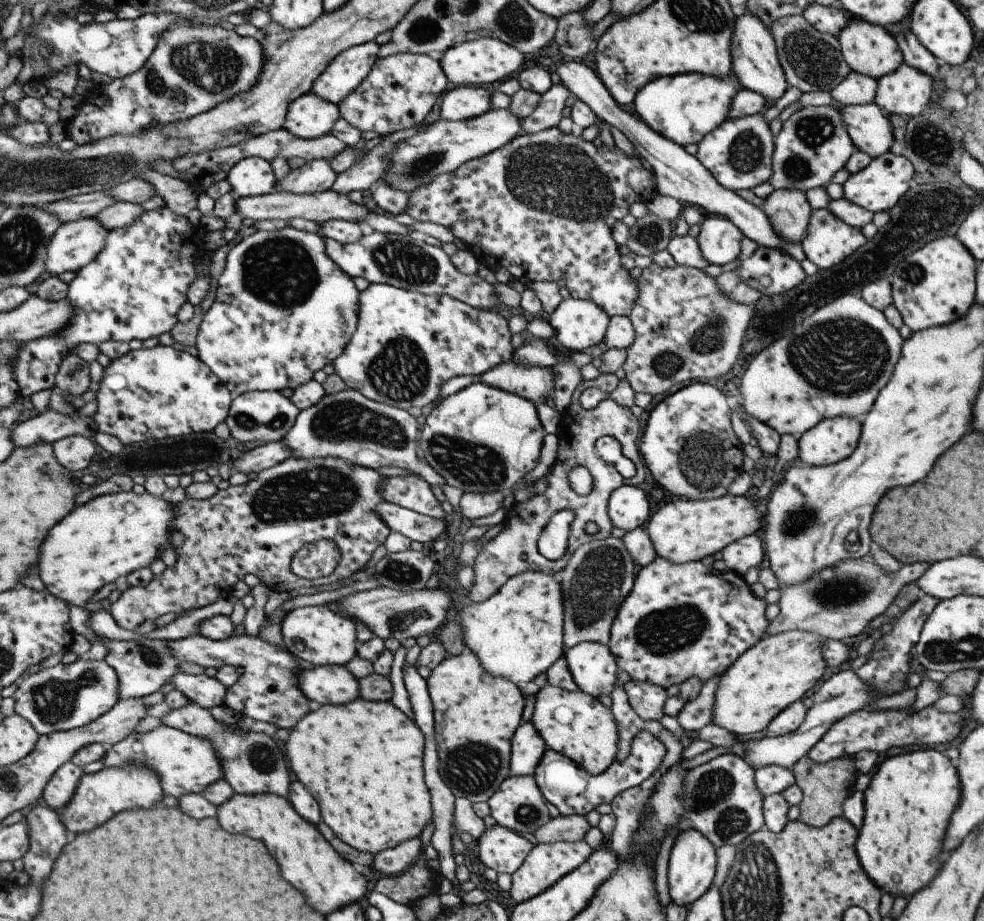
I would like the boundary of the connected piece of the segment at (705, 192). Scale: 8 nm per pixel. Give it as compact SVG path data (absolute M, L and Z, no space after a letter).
M561 57L556 65L555 72L561 77L560 82L575 94L577 99L582 100L592 108L599 122L618 128L631 142L635 154L643 160L654 174L656 191L659 195L674 198L682 204L701 206L701 208L714 215L725 216L742 232L743 236L753 240L758 247L786 252L798 263L806 258L799 243L784 241L774 233L762 208L753 206L734 191L722 187L710 175L710 172L703 168L695 155L689 155L682 146L651 130L630 109L627 110L619 106L601 84L600 78L589 67L581 64L580 61L574 62Z

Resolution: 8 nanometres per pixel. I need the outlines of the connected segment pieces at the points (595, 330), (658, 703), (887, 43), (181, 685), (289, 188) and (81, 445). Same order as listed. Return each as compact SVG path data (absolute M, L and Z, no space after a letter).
M569 297L562 300L553 312L548 315L549 324L553 327L554 337L560 346L569 352L589 348L604 340L604 332L611 317L590 300L574 299Z
M628 681L623 684L627 702L644 721L658 721L664 714L664 704L667 694L663 687L656 684Z
M853 18L841 29L837 37L841 58L848 64L851 71L877 80L884 74L897 70L897 67L903 62L897 41L882 26Z
M178 672L172 676L171 683L175 688L184 692L191 702L200 704L203 708L225 706L229 686L215 676L189 675Z
M308 161L302 167L292 170L282 181L277 180L275 191L296 195L327 191L336 182L336 175L329 161Z
M77 435L55 441L57 460L60 460L60 463L69 471L81 472L95 458L95 454L97 454L95 444L94 439L89 440L89 437Z

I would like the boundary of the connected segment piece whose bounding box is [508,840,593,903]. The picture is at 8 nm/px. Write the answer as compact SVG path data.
M583 840L573 843L569 841L557 841L556 843L533 842L533 846L524 862L514 873L510 874L511 885L508 891L510 898L516 903L520 903L543 892L546 888L555 884L562 876L583 864L591 851L593 850Z

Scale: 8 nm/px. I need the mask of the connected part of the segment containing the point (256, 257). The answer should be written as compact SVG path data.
M287 224L276 231L255 231L245 237L240 243L227 253L226 265L216 288L216 298L211 307L205 312L203 322L198 332L198 355L209 368L213 369L218 377L232 391L233 398L249 391L280 391L291 388L293 391L309 382L313 372L321 370L325 364L337 358L345 348L347 341L356 329L356 316L358 311L358 290L355 288L353 278L345 273L329 258L321 234L305 232Z

